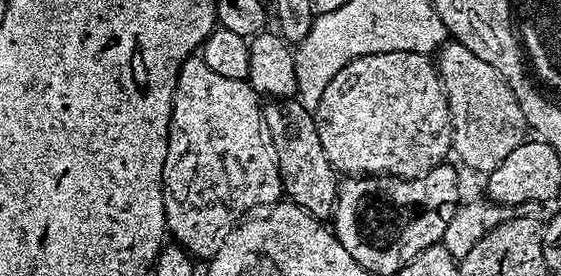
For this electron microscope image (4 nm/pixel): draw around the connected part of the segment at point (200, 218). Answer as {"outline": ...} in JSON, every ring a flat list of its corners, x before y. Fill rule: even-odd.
{"outline":[[189,56,181,64,176,77,176,87,172,93,172,115,168,121,168,147,166,148,166,160,164,161,164,220,167,233,171,237,173,234,176,237,173,239,183,246,192,255,193,259,201,260,200,258,204,258,203,260,208,260,215,254,217,245,225,231,237,225,249,212,255,211,252,210,255,206,267,208,281,201,281,198,280,165,274,148,274,140,270,136,270,128,266,128,261,95,257,94,256,89,247,80,243,78,230,80,230,76,221,76,219,72,214,72,214,68,210,68,204,63,203,57]]}

